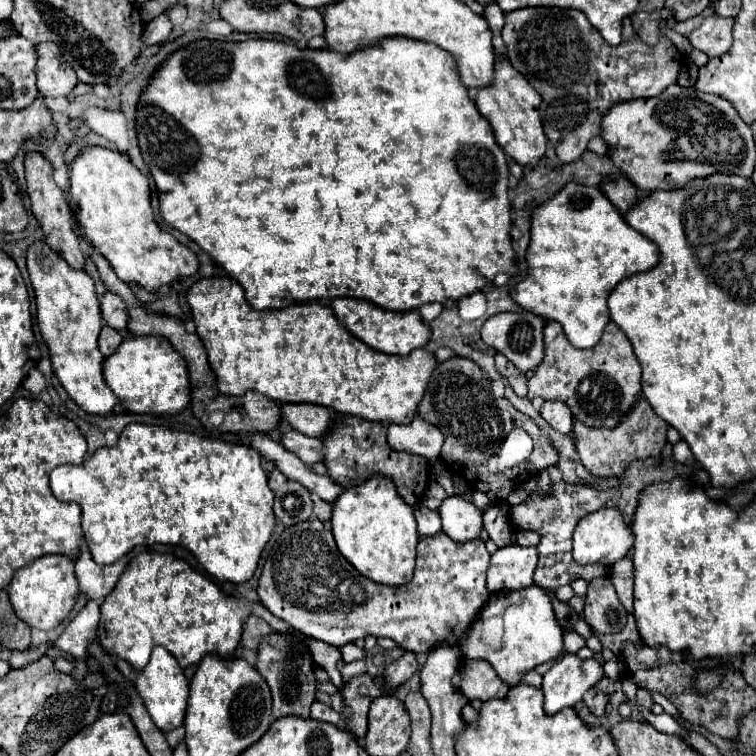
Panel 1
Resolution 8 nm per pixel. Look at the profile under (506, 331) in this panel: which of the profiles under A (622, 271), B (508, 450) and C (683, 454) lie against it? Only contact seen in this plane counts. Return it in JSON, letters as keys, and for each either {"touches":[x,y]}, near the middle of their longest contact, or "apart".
{"A":{"touches":[533,314]},"B":"apart","C":"apart"}

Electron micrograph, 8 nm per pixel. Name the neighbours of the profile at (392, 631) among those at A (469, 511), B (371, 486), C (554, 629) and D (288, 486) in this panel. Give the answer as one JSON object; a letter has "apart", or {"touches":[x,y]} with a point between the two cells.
{"A":{"touches":[456,540]},"B":{"touches":[366,576]},"C":{"touches":[473,619]},"D":{"touches":[299,523]}}

